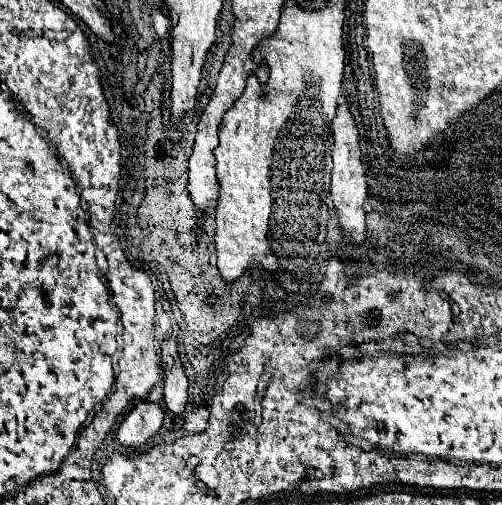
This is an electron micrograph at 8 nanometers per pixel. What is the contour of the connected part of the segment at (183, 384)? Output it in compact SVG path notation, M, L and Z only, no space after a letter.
M168 337L162 343L160 353L160 367L164 371L164 405L174 415L180 415L186 405L186 389L188 389L188 377L184 375L182 363L178 359L176 339Z

